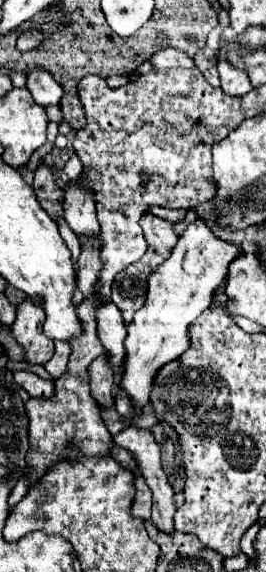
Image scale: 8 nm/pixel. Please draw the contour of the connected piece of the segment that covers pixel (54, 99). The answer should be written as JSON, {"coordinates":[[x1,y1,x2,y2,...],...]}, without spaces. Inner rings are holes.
{"coordinates":[[47,71,27,73,27,89,31,91,33,99,43,107,59,105,65,93,63,87,51,75,47,75]]}

